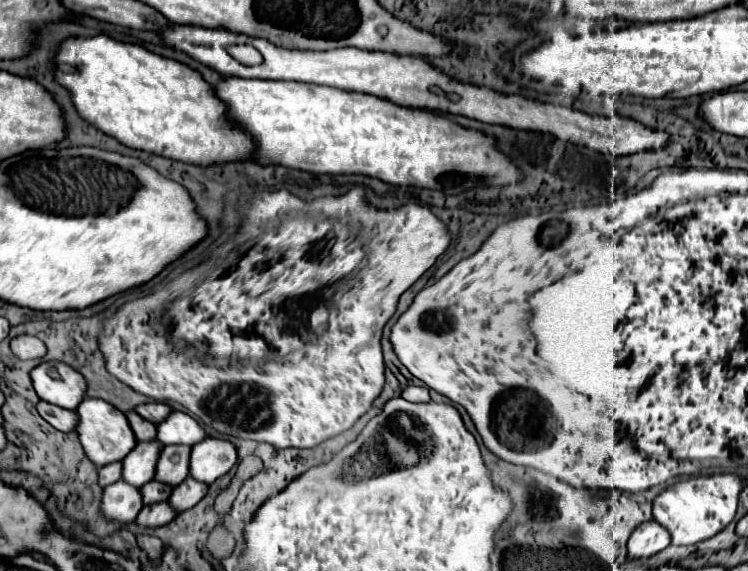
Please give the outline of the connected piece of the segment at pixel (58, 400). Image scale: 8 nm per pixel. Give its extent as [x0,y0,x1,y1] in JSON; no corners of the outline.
[31,363,87,409]

